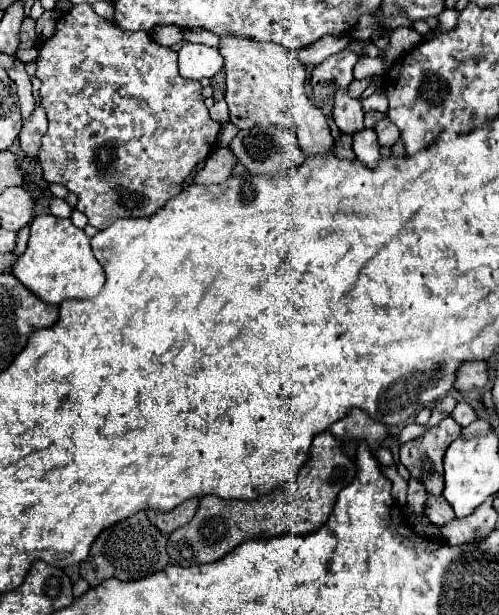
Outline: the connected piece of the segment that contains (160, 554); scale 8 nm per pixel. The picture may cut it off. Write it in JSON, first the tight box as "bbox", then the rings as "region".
{"bbox":[79,512,169,588],"region":[[[139,512],[131,518],[125,518],[109,528],[105,528],[97,540],[91,544],[89,556],[79,564],[81,568],[81,578],[89,582],[91,588],[99,586],[107,578],[117,578],[117,580],[139,580],[149,574],[155,574],[163,570],[169,564],[169,556],[165,552],[167,546],[167,534],[157,530],[145,512]]]}

